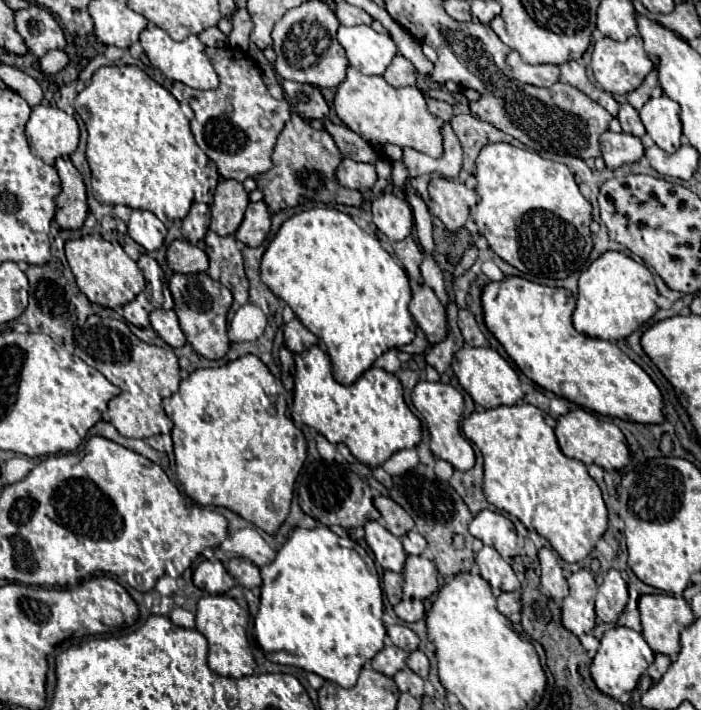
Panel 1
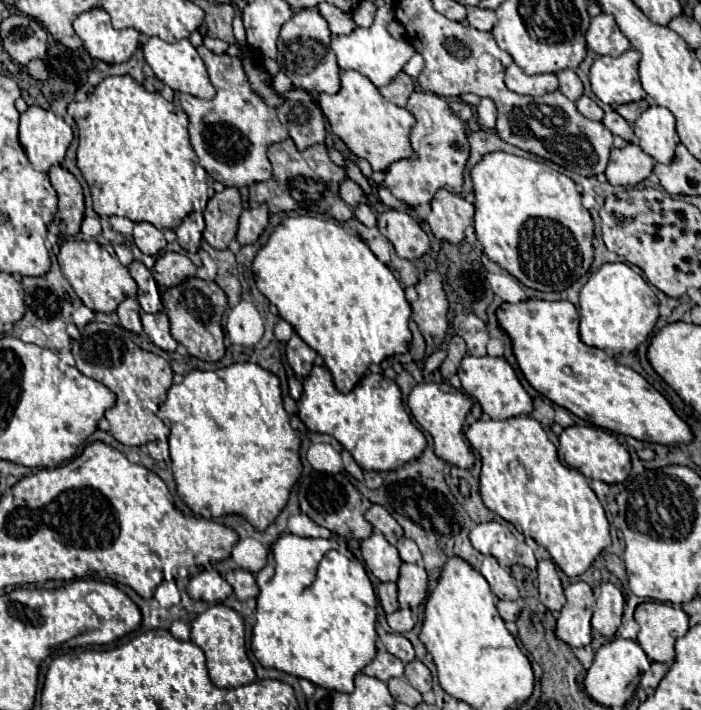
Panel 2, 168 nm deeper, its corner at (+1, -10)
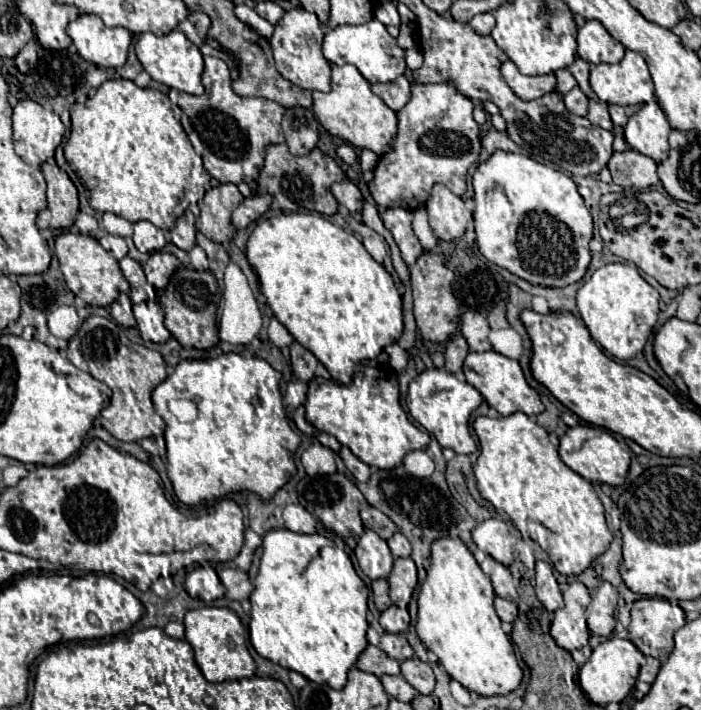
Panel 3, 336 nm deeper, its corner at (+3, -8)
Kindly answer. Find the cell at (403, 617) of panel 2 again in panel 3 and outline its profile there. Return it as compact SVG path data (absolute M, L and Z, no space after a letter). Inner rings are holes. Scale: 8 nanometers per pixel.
M390 606L388 610L384 610L380 614L380 626L386 630L386 632L404 632L410 624L410 616L408 616L408 610L406 608L398 608L398 606Z

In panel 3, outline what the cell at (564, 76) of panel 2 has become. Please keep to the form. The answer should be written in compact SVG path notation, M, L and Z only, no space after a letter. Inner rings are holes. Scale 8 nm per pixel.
M564 68L564 70L558 70L556 72L556 78L558 78L558 84L556 84L556 90L560 92L560 94L566 94L566 92L570 92L574 86L576 86L576 80L574 80L574 76Z

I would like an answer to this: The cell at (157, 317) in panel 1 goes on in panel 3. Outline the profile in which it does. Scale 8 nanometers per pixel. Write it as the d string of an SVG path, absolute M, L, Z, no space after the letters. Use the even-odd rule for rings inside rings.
M156 302L134 304L134 318L138 322L138 332L144 340L158 344L166 342L172 336L164 326L164 312Z

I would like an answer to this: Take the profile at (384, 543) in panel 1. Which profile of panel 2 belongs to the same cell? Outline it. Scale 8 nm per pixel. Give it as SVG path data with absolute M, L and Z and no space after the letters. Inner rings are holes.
M372 532L370 538L362 540L362 558L366 568L380 580L380 582L396 582L400 574L402 560L398 550L384 538L382 532Z

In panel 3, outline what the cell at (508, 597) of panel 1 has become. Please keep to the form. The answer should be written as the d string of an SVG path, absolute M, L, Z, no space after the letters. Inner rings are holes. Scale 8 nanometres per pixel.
M496 598L494 600L494 608L496 608L496 614L502 622L514 622L514 618L518 616L518 606L510 600L504 600L504 598Z

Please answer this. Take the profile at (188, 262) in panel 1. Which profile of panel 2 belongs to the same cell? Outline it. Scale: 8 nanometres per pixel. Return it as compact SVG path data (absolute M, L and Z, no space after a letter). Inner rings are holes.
M164 252L158 256L156 266L152 268L152 276L158 284L164 286L176 286L192 276L196 276L196 266L186 254L178 252Z

